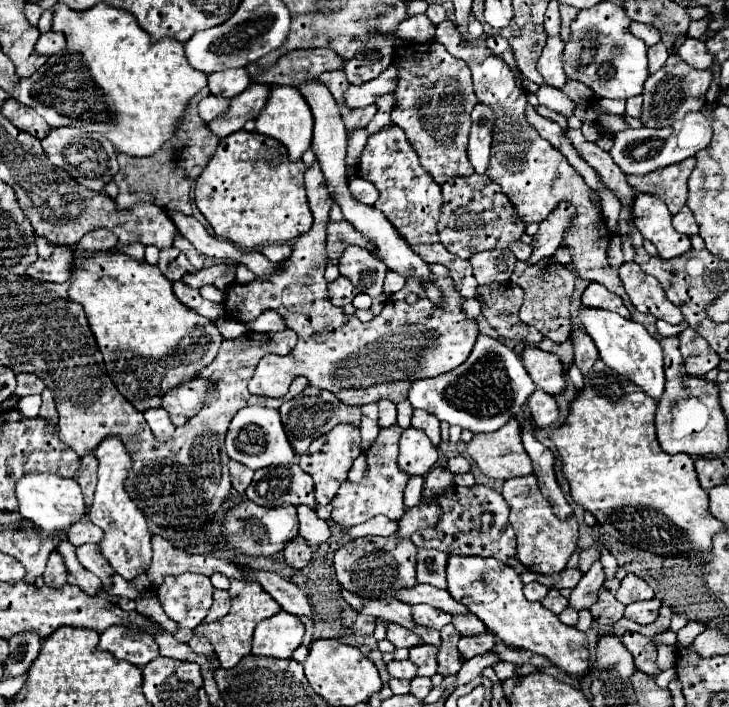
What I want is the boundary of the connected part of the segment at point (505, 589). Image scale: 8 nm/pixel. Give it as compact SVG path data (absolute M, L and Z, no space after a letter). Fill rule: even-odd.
M449 555L447 559L447 591L459 603L463 603L473 615L477 615L499 641L515 649L527 649L531 653L547 657L565 675L581 681L587 677L589 663L589 639L575 627L559 621L555 613L545 609L541 603L531 603L523 595L523 583L513 567L499 563L489 557L459 557Z

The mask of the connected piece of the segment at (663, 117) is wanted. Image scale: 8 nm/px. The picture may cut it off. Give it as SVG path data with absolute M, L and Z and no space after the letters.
M669 55L667 63L645 81L643 89L643 115L639 117L645 127L669 127L673 121L681 119L689 111L699 111L705 103L705 93L711 81L711 69L697 71L683 63L677 55Z

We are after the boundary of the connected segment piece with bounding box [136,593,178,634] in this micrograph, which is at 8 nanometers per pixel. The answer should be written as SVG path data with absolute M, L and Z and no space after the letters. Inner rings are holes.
M146 593L138 597L136 599L136 610L145 616L151 617L164 630L172 634L178 629L177 623L167 617L154 593Z

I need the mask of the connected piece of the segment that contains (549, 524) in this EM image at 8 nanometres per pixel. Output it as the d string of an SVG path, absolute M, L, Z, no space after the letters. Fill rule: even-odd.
M535 475L507 479L503 485L503 497L511 507L509 521L517 535L517 559L533 573L547 575L563 571L577 547L577 519L571 517L567 521L561 521L553 515L549 501L539 491Z

